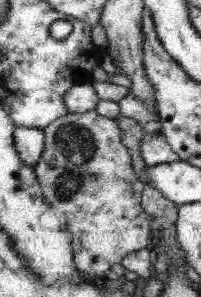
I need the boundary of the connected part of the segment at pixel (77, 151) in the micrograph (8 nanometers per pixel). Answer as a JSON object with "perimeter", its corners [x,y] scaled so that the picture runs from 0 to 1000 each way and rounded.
{"perimeter":[[[473,370],[413,377],[408,384],[343,377],[328,391],[289,397],[289,404],[274,404],[259,418],[229,424],[229,431],[214,431],[214,441],[224,451],[224,502],[204,512],[199,539],[164,559],[164,569],[184,586],[199,626],[194,640],[209,640],[219,667],[328,731],[328,768],[348,771],[348,795],[358,795],[368,889],[378,889],[393,919],[413,923],[433,939],[473,936],[483,943],[512,943],[527,933],[552,929],[557,896],[602,889],[607,872],[647,855],[647,848],[687,848],[687,842],[711,842],[711,835],[731,838],[756,818],[756,808],[746,805],[751,741],[736,737],[741,721],[706,700],[701,684],[726,609],[716,603],[692,603],[687,582],[662,562],[642,498],[607,478],[607,448],[577,401],[498,391]]]}

